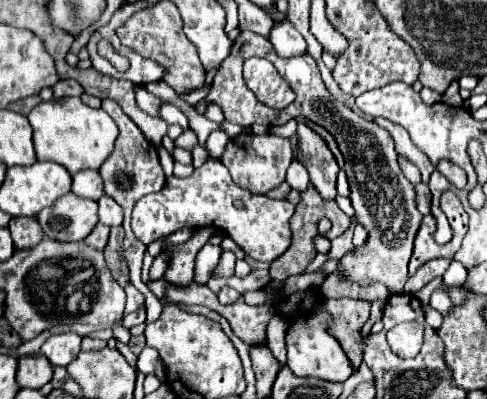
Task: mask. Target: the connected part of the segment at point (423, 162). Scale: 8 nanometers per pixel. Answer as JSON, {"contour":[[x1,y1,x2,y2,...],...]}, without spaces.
{"contour":[[386,121,386,127,392,127,392,135,396,135,396,143,398,143,398,149,400,149,398,153,404,155,408,161,412,161,422,173,422,183,428,183,430,173,434,171,430,159,412,143,412,139,410,139,410,135,408,135,408,131,404,127,392,125,392,121]]}

